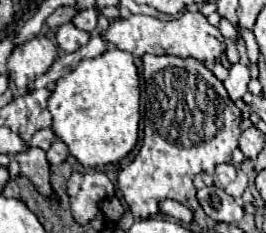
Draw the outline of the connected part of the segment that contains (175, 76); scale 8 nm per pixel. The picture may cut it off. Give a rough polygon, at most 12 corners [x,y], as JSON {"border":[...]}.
{"border":[[143,55],[143,143],[137,217],[231,163],[241,111],[203,61]]}

